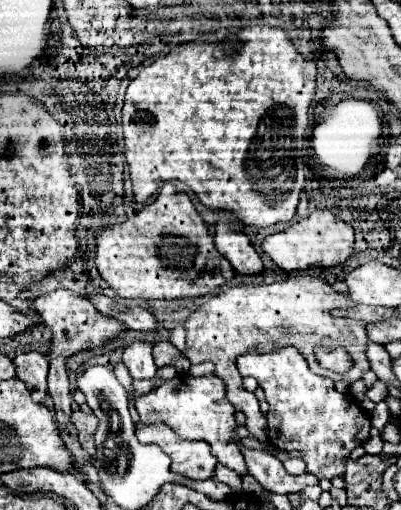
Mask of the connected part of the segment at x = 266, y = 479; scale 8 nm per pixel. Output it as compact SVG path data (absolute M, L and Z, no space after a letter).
M235 438L237 446L241 448L243 456L245 456L245 462L247 462L247 470L249 474L259 482L263 484L265 490L269 492L277 492L277 494L291 494L291 492L301 492L305 486L309 484L317 484L319 480L305 472L301 476L289 476L285 470L283 470L283 464L271 456L269 452L263 452L263 450L253 450L253 448L247 448L243 446L243 442L239 438Z

